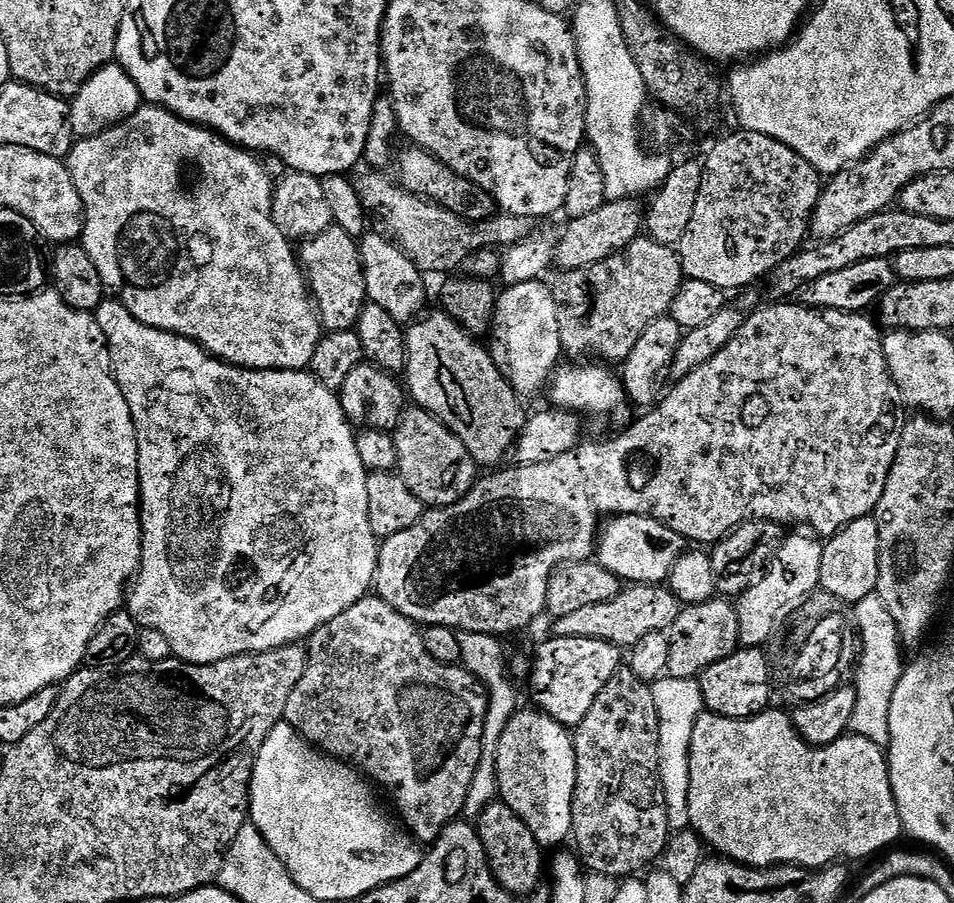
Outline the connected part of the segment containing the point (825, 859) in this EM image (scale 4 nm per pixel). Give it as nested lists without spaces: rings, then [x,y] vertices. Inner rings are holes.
[[[707,710],[700,713],[694,722],[694,734],[690,734],[690,818],[691,831],[700,835],[709,849],[712,848],[717,857],[732,860],[746,868],[774,868],[782,864],[794,864],[805,870],[819,870],[835,865],[837,861],[860,860],[863,856],[872,856],[883,848],[888,848],[899,836],[902,836],[902,825],[898,806],[894,798],[894,790],[888,773],[888,758],[885,749],[880,748],[870,738],[862,738],[855,734],[845,734],[839,740],[829,744],[813,746],[796,733],[792,725],[791,715],[785,712],[765,710],[757,716],[745,720],[735,720],[719,716]]]

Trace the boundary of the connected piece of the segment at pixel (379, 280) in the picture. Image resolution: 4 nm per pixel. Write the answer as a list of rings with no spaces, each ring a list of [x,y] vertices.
[[[374,232],[365,233],[359,246],[369,303],[386,310],[398,323],[408,324],[417,319],[425,311],[426,304],[425,277],[417,265],[401,251],[398,244]]]

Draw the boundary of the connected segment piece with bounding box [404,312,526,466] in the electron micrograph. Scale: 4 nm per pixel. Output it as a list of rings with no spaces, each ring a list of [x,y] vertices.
[[[437,312],[437,314],[432,314],[430,316],[425,315],[422,319],[415,321],[406,332],[406,366],[404,369],[404,376],[408,378],[408,384],[406,380],[406,388],[412,396],[417,405],[421,408],[425,408],[428,412],[431,412],[433,416],[437,416],[439,420],[444,423],[448,429],[450,429],[456,437],[466,446],[466,450],[474,457],[477,465],[484,466],[484,464],[496,464],[504,455],[511,453],[513,451],[514,445],[517,442],[517,435],[521,428],[524,426],[526,421],[525,414],[520,413],[521,401],[518,399],[515,390],[509,386],[507,380],[500,372],[500,368],[497,367],[491,353],[484,347],[484,349],[478,345],[478,343],[473,337],[462,328],[458,327],[457,323],[454,322],[450,317],[443,312]]]

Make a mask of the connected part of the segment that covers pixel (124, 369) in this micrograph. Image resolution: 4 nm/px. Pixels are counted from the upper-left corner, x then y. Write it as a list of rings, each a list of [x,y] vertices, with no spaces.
[[[105,298],[94,311],[98,326],[102,326],[102,334],[106,334],[108,339],[108,349],[112,359],[112,372],[116,375],[118,386],[130,406],[130,414],[134,418],[136,427],[136,437],[138,438],[138,478],[140,479],[140,521],[142,522],[142,558],[140,559],[140,571],[134,577],[134,587],[126,596],[126,611],[134,618],[134,622],[139,624],[141,629],[149,628],[158,630],[164,634],[175,659],[183,660],[185,664],[213,664],[219,660],[225,660],[231,656],[245,656],[247,652],[268,652],[271,648],[284,648],[288,644],[307,641],[312,633],[320,629],[323,624],[338,618],[350,606],[354,606],[359,600],[369,595],[376,578],[376,563],[380,557],[380,544],[378,537],[370,526],[370,497],[366,491],[368,481],[368,468],[362,466],[362,458],[358,458],[358,446],[356,445],[357,433],[354,425],[342,410],[339,395],[326,386],[322,386],[311,371],[303,372],[273,372],[271,370],[257,370],[255,368],[240,368],[236,364],[228,364],[225,360],[217,360],[211,356],[206,349],[193,340],[187,340],[185,336],[178,336],[173,332],[163,332],[157,328],[146,326],[126,310],[120,301],[115,298]]]

